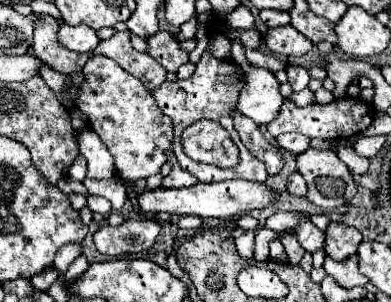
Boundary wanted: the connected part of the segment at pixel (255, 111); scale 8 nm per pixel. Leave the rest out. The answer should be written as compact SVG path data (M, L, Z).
M238 39L231 40L230 53L232 60L238 62L242 70L246 70L246 86L240 92L236 110L242 116L256 122L258 126L268 126L276 118L284 102L284 98L278 92L278 86L280 86L278 80L274 78L272 72L254 68L248 62L242 52L242 43Z

